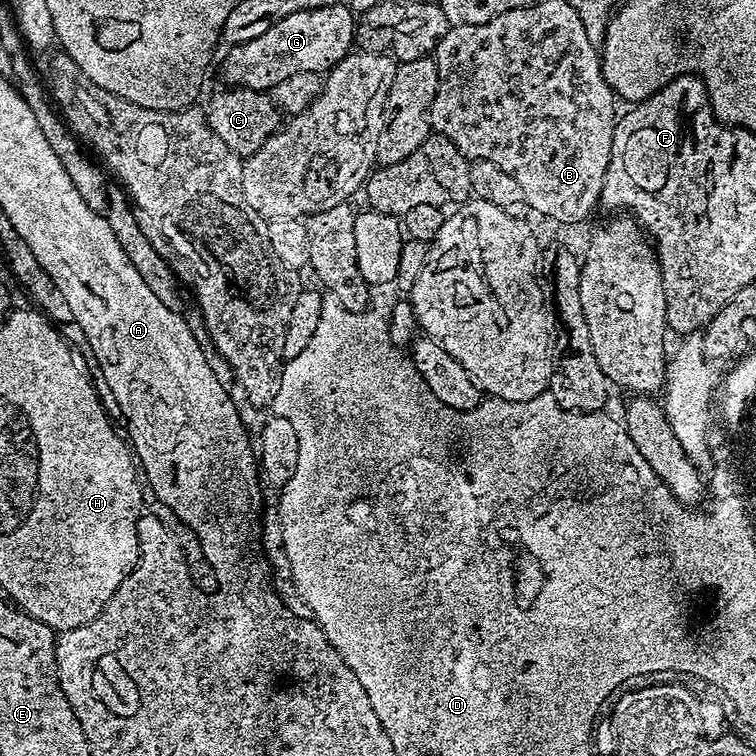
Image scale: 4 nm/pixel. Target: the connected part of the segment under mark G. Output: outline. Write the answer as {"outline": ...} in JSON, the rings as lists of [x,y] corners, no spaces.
{"outline":[[[347,3],[331,4],[322,8],[298,10],[298,14],[282,18],[282,22],[274,22],[274,26],[266,30],[266,34],[250,38],[250,42],[245,44],[231,45],[227,49],[228,57],[220,68],[224,75],[223,83],[267,93],[278,86],[278,82],[294,78],[294,74],[323,73],[329,66],[348,55],[353,47],[352,39],[356,36],[357,17]]]}

